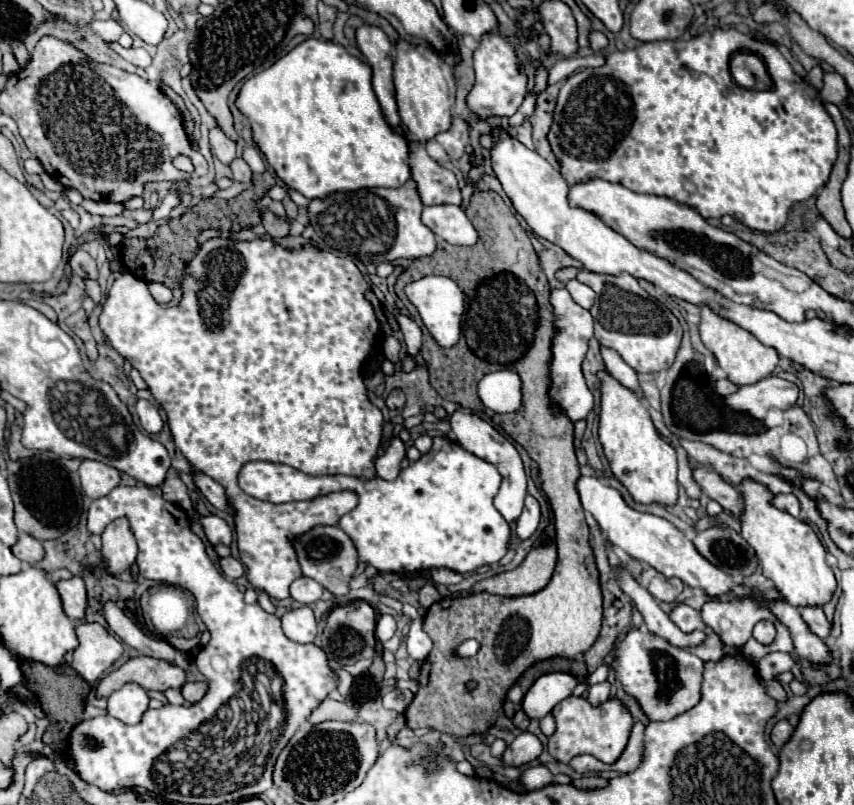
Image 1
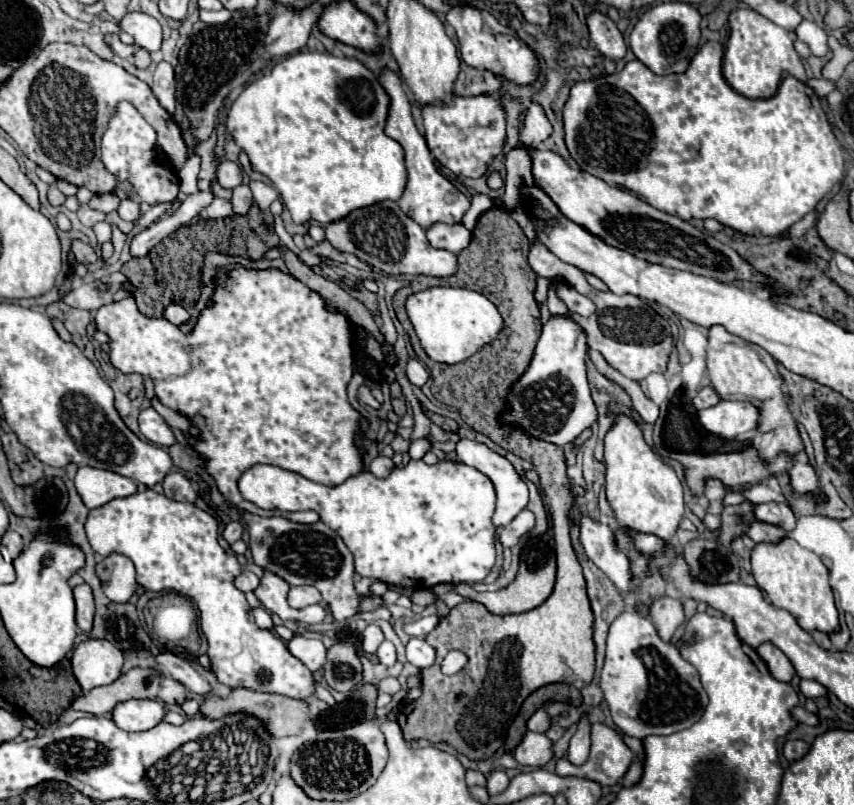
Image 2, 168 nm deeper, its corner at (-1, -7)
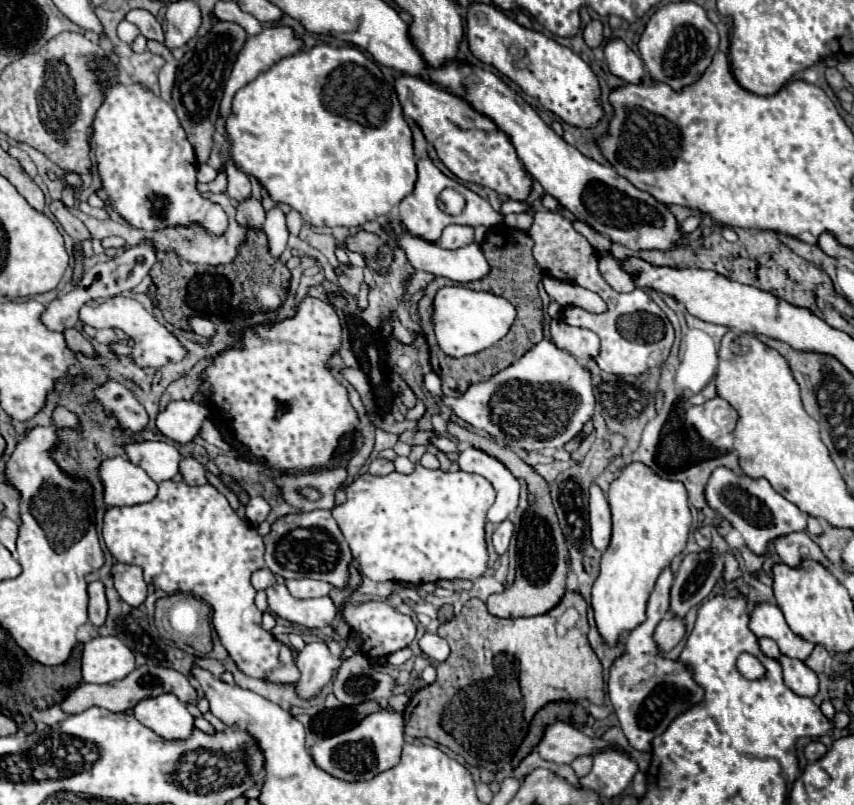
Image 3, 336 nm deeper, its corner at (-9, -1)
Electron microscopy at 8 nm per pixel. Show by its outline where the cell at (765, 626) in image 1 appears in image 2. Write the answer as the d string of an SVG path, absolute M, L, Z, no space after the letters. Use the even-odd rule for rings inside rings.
M761 643L761 647L757 647L757 653L767 663L769 671L775 679L789 683L795 677L795 671L793 671L789 659L785 657L785 653L779 647L773 647L773 643Z

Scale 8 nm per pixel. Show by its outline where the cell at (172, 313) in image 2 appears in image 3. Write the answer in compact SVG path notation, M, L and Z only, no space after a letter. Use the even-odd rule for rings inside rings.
M191 317L189 321L191 321L191 329L193 329L195 335L207 337L207 339L215 335L215 325L209 319L205 319L205 317Z

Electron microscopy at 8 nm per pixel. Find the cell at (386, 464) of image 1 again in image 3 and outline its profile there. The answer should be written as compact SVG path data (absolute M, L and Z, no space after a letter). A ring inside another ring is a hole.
M375 459L371 465L369 465L369 473L371 475L389 475L393 471L393 463L391 461L385 461L385 459Z

